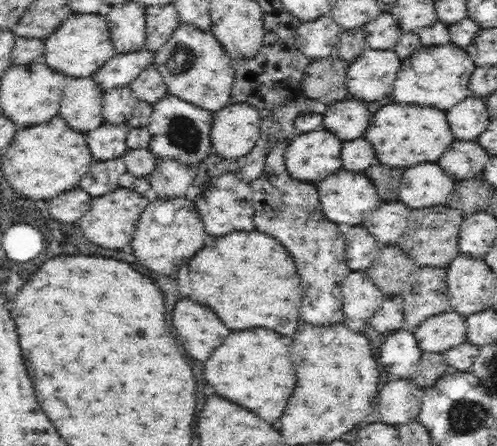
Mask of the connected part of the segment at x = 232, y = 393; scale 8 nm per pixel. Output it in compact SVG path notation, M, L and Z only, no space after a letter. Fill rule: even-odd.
M250 328L242 332L232 332L222 346L218 346L204 368L206 382L224 396L240 406L256 412L264 420L278 420L294 392L296 370L290 360L292 338L282 336L266 328Z

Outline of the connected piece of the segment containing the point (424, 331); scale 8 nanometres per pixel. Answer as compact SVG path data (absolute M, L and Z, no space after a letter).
M454 310L423 320L413 333L422 353L445 353L467 342L465 317Z

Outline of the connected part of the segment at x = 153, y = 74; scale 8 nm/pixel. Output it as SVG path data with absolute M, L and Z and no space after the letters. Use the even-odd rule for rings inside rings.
M152 64L146 66L139 76L130 84L134 96L139 101L156 104L169 94L168 87L161 72Z

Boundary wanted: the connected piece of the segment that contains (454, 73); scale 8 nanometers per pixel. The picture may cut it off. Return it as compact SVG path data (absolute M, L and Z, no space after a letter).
M451 42L442 46L422 48L416 54L412 54L408 60L402 62L398 78L394 82L394 92L392 92L394 102L428 104L428 106L436 106L440 110L450 110L452 106L456 106L468 98L468 94L470 94L468 80L475 68L465 50Z

